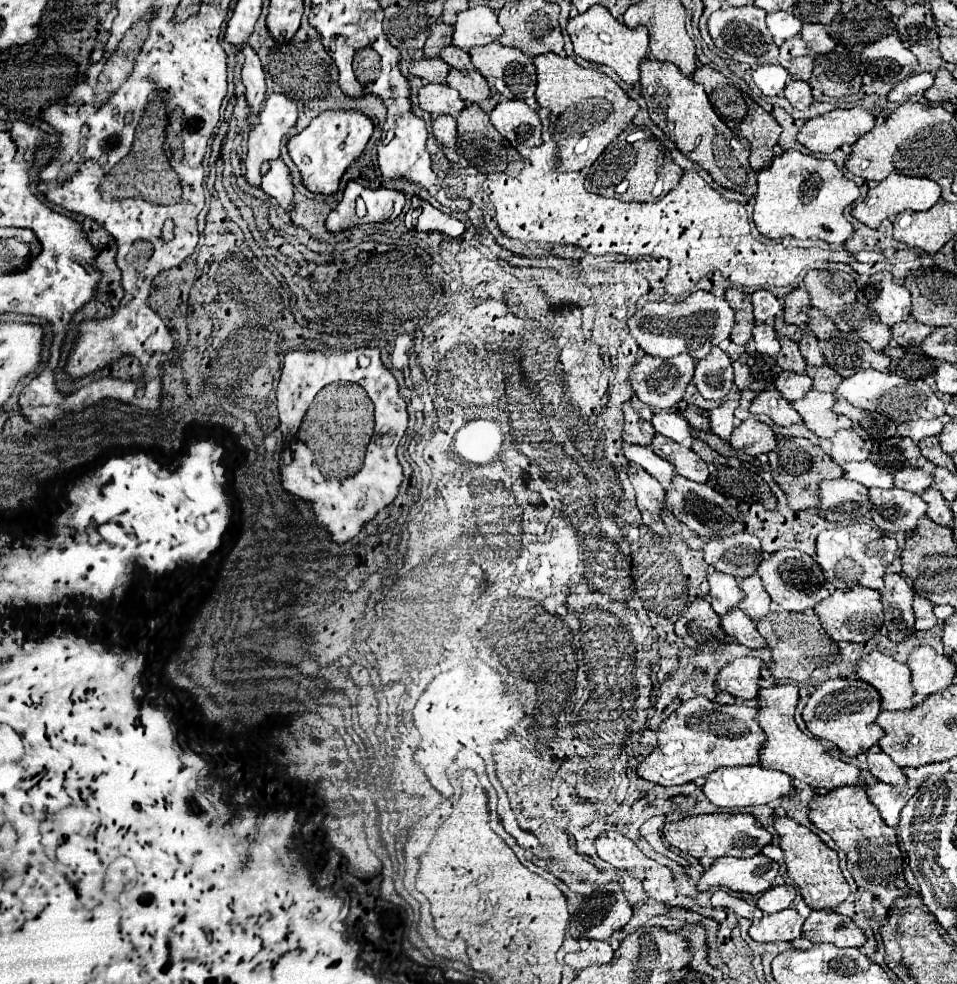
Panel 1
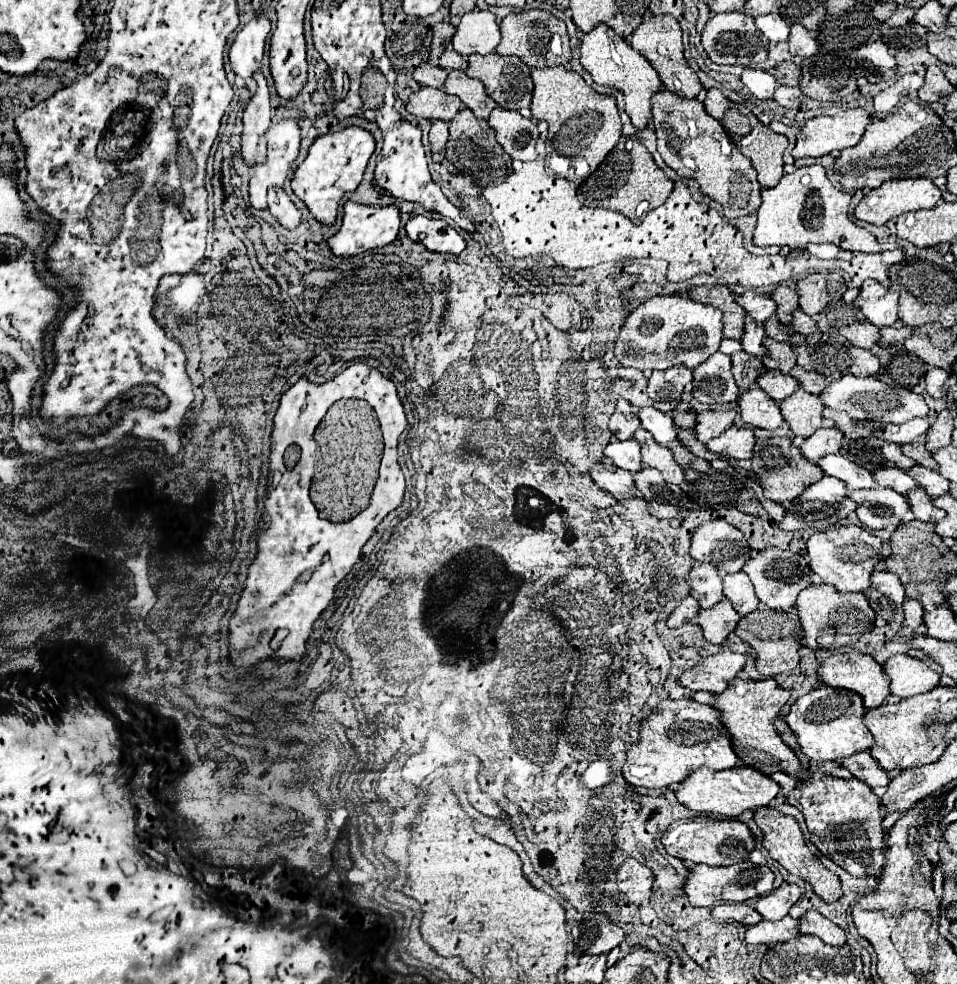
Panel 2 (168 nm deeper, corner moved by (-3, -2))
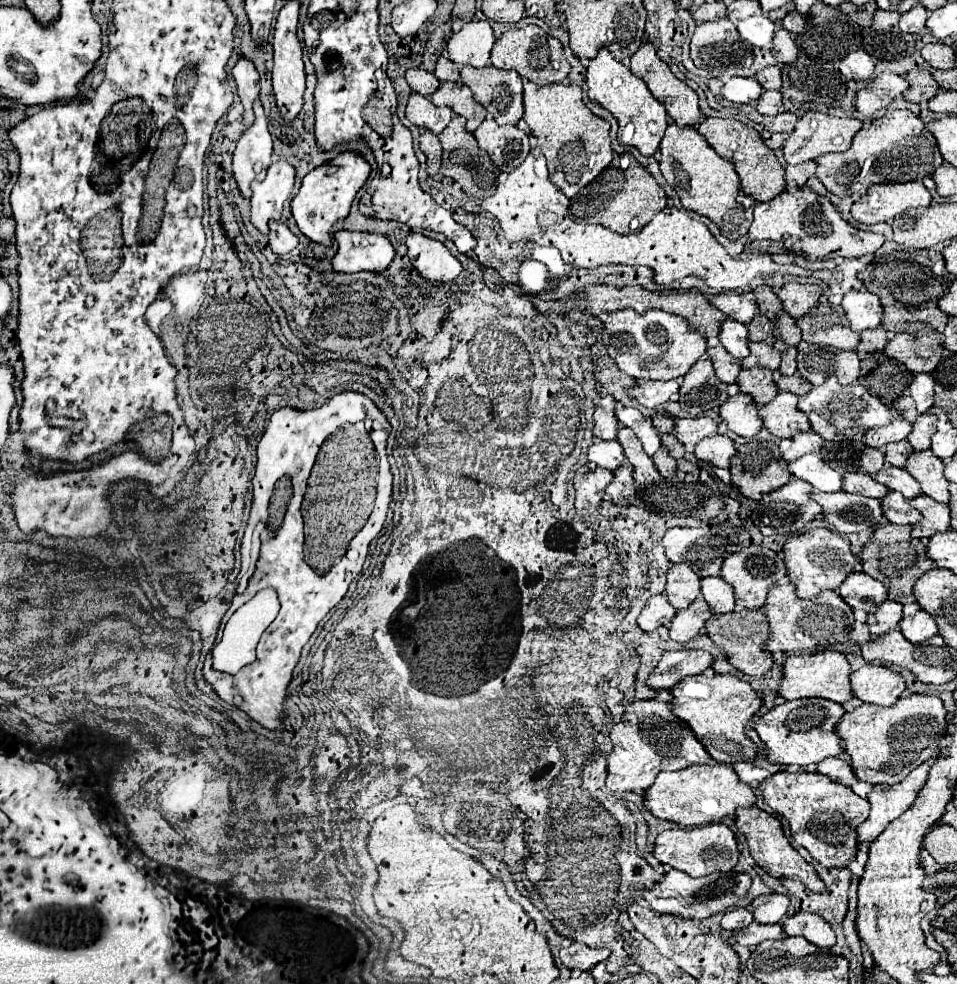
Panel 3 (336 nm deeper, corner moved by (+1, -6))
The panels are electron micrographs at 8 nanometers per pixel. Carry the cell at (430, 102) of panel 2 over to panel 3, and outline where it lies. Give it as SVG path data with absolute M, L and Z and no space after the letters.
M411 94L405 114L411 124L429 128L431 132L439 134L451 120L453 110L449 110L447 106L433 106L433 102L421 94Z

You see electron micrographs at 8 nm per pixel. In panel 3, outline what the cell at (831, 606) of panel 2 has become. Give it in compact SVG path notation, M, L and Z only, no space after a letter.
M787 578L777 582L775 588L771 588L767 602L767 620L771 624L771 638L765 646L769 652L783 652L783 654L805 654L805 652L815 652L815 650L827 650L829 646L841 644L849 640L851 626L855 622L853 608L835 592L835 590L825 590L815 598L803 600L797 598L793 582Z

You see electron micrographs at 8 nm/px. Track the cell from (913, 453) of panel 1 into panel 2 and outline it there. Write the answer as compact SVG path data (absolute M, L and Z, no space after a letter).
M883 444L881 446L881 454L887 460L887 464L891 464L891 466L897 466L897 468L903 468L903 470L909 470L911 466L915 466L915 462L911 458L905 458L901 454L901 446L899 444Z

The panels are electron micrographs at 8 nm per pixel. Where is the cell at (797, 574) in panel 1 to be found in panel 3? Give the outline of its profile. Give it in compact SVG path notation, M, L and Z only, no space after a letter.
M747 546L741 552L735 552L725 558L723 568L721 568L721 578L731 582L737 592L737 604L745 608L763 608L765 598L769 594L769 586L775 586L781 578L785 578L785 560L779 552L773 552L769 548L761 546Z

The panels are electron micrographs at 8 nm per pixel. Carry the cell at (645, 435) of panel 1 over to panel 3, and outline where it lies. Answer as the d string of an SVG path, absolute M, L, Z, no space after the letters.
M605 396L601 398L599 406L595 408L595 428L593 434L601 440L617 440L617 430L619 430L619 422L615 416L615 398L613 396Z

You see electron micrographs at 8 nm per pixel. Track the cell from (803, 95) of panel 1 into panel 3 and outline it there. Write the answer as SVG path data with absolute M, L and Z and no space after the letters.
M779 90L763 92L759 102L757 102L757 112L767 114L767 116L775 116L775 114L783 112L783 96L781 96L781 92Z

